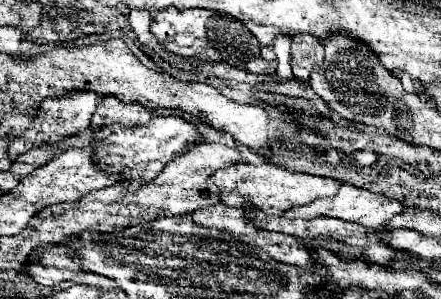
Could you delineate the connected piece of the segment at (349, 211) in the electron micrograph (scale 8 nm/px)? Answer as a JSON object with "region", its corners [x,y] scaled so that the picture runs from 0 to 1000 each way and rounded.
{"region":[[[780,612],[766,645],[757,659],[735,659],[735,666],[717,666],[707,672],[703,686],[689,686],[689,692],[676,692],[667,699],[676,726],[689,726],[689,732],[707,732],[707,726],[721,726],[721,719],[744,719],[744,726],[762,726],[762,732],[780,732],[780,739],[798,739],[798,746],[812,746],[821,759],[834,759],[834,766],[866,766],[893,719],[912,712],[921,692],[898,672],[898,666],[884,666],[875,652],[862,652],[862,645],[844,645],[834,632],[816,632],[807,619],[794,619],[794,612]]]}

